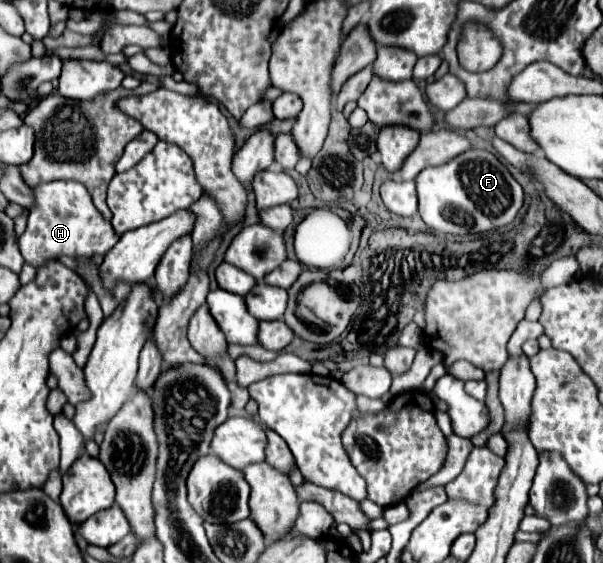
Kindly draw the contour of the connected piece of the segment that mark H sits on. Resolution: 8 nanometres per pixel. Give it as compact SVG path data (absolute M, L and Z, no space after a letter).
M73 180L41 182L33 188L35 204L29 208L29 222L25 232L19 236L19 250L27 264L41 268L49 260L59 256L69 258L91 258L95 254L105 256L121 236L109 222L103 220L101 212L93 206L85 186Z

